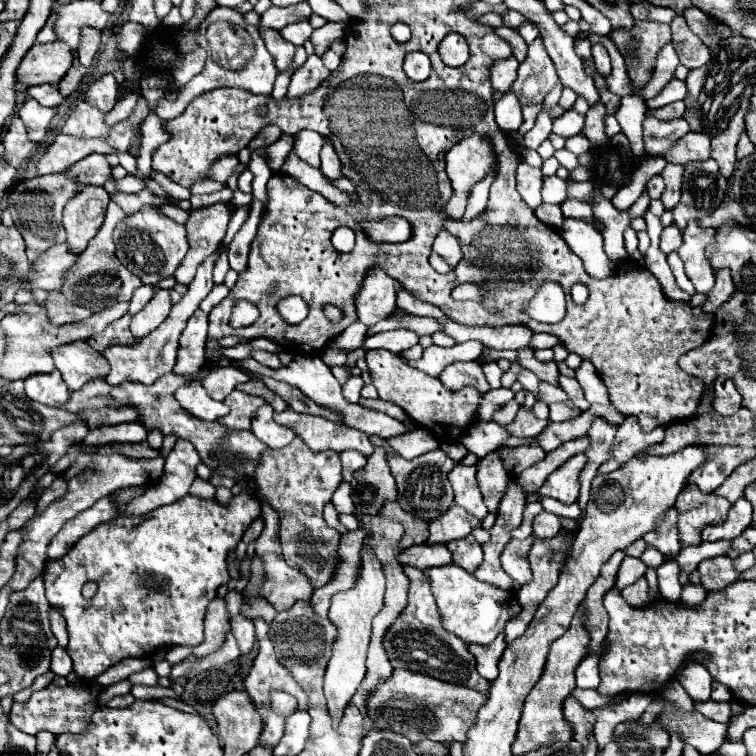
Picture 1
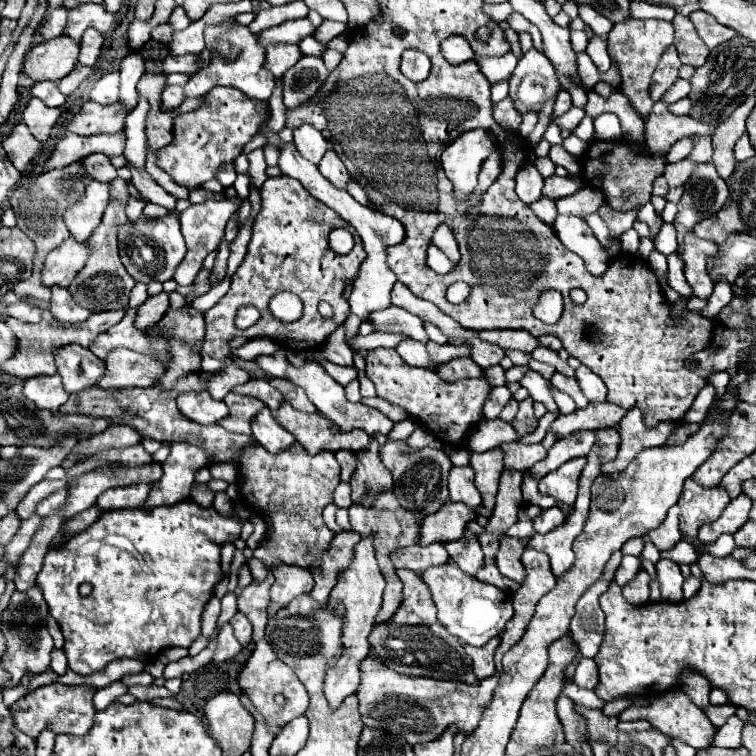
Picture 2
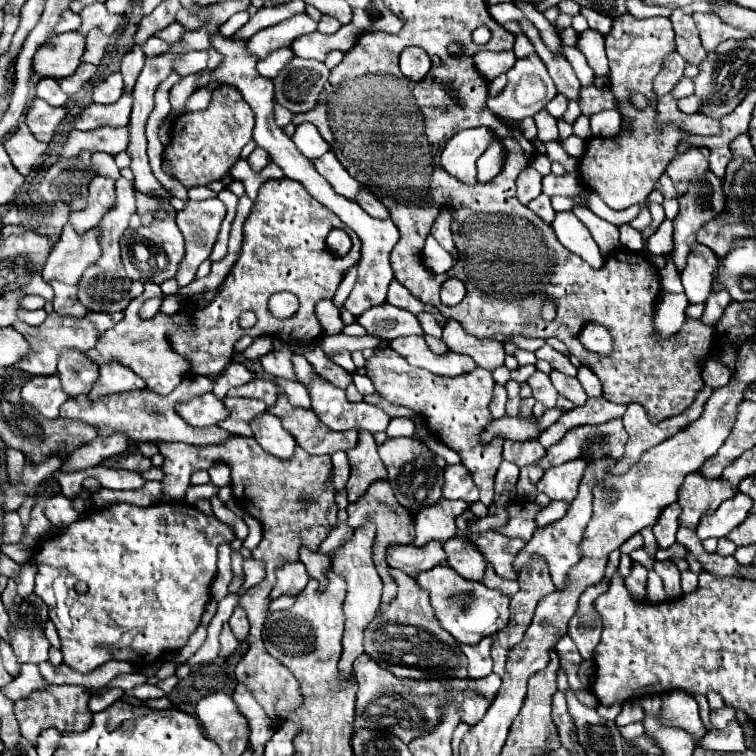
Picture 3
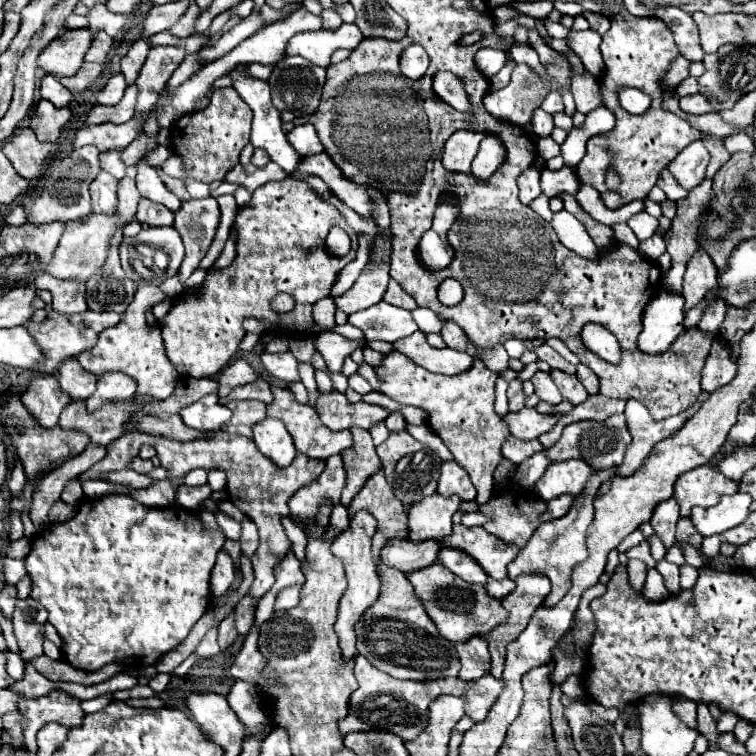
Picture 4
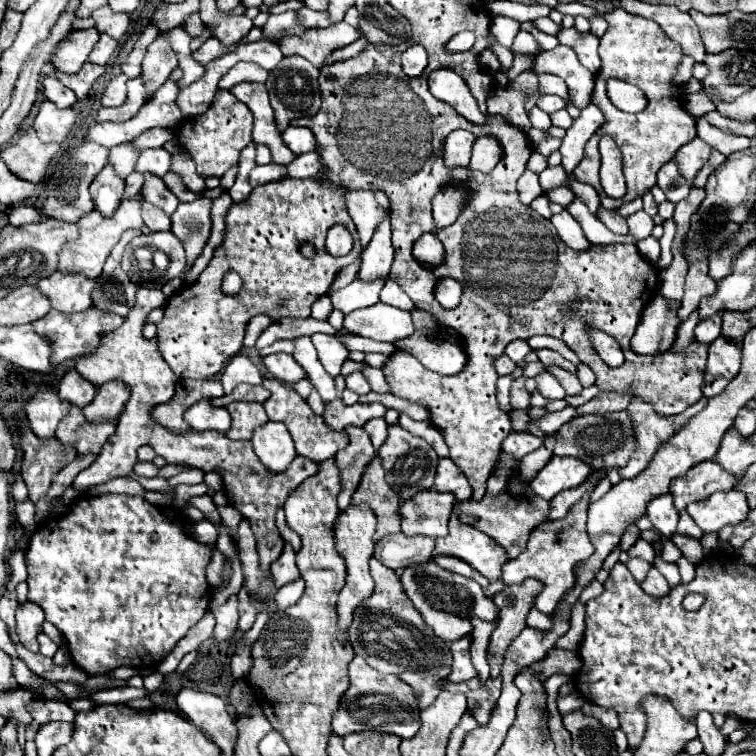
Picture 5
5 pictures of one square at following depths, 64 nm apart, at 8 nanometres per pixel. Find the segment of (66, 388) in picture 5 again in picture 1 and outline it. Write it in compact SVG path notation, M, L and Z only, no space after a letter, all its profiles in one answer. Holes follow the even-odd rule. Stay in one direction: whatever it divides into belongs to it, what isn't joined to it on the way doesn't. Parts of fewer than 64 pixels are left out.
M72 342L52 350L56 368L62 372L66 386L72 390L82 388L86 382L106 376L108 362L100 352L90 348L86 342Z

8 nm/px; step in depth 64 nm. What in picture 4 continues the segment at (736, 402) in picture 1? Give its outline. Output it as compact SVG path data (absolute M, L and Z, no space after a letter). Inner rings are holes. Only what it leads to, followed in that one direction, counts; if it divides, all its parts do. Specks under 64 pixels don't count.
M714 340L702 370L702 390L714 392L716 388L726 386L736 376L736 370L736 362L730 360L730 348L724 342Z

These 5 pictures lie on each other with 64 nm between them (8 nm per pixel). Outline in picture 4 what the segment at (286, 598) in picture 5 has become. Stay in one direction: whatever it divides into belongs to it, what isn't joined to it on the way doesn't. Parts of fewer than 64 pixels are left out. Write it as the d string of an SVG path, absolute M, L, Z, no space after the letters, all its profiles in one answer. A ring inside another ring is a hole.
M296 586L286 588L284 592L278 594L276 604L274 604L274 610L288 610L288 608L294 608L294 606L298 604L298 598L300 598L300 588L296 588Z

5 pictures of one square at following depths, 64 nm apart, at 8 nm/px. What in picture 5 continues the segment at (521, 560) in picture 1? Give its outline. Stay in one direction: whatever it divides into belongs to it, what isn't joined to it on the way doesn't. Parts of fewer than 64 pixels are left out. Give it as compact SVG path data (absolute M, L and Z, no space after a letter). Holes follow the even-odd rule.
M458 518L452 520L448 536L436 540L436 552L434 552L434 556L438 556L438 554L452 554L456 558L462 558L464 562L472 564L480 574L484 574L492 582L502 576L502 566L508 562L508 554L504 552L504 548L500 548L490 536L486 536L480 530L476 530L474 526L462 524Z

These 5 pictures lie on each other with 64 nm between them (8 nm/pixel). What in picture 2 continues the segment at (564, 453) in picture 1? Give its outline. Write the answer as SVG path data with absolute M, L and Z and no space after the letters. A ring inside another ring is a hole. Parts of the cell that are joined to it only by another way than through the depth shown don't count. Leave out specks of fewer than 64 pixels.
M588 430L588 432L576 432L576 436L568 436L560 442L556 442L550 450L548 450L548 456L544 460L540 460L538 464L534 464L528 472L534 476L534 478L544 478L548 472L560 468L564 462L572 460L572 458L578 458L578 456L588 456L588 452L592 450L592 444L594 444L594 430Z

